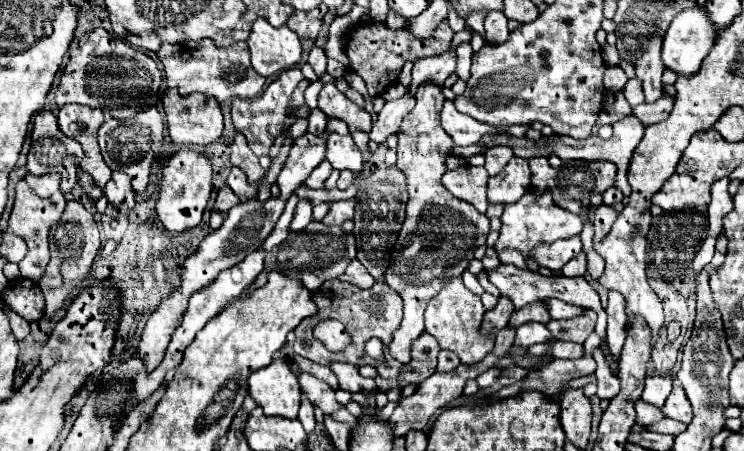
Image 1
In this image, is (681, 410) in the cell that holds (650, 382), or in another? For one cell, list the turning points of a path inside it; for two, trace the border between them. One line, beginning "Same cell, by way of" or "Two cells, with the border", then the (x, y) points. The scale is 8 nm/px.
Two cells, with the border (660, 408), (666, 403), (667, 397), (669, 397), (671, 391), (673, 390), (673, 385), (675, 381)

